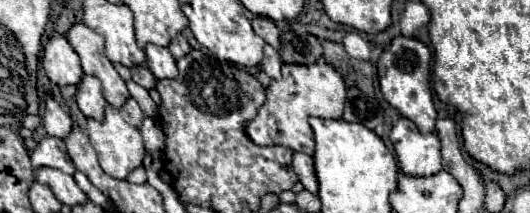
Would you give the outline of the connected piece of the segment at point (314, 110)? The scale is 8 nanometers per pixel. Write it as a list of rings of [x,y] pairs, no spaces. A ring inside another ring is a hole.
[[[324,60],[310,66],[302,64],[282,64],[282,78],[272,80],[266,88],[266,102],[258,114],[246,124],[248,138],[258,146],[288,146],[294,152],[314,154],[314,132],[308,124],[310,116],[320,118],[340,118],[346,100],[344,78]]]

